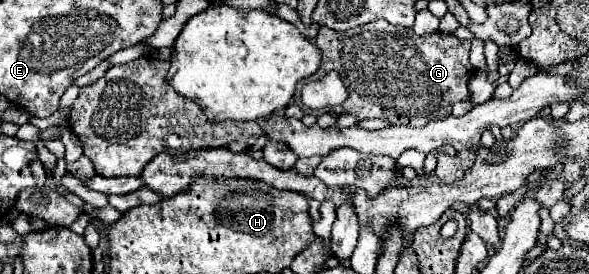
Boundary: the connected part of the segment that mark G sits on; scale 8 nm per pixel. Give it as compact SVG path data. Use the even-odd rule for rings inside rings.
M384 19L372 21L368 25L350 29L350 33L340 33L328 27L318 29L316 47L322 51L322 65L320 69L336 69L344 85L348 87L350 97L342 105L344 113L352 113L358 119L384 119L390 125L410 125L410 127L424 127L430 121L446 119L452 115L452 105L458 101L468 101L468 79L474 73L474 67L468 61L470 41L460 41L448 33L430 33L430 35L416 35L412 29L396 27L386 23ZM374 43L380 47L378 55L388 59L394 65L374 65Z

